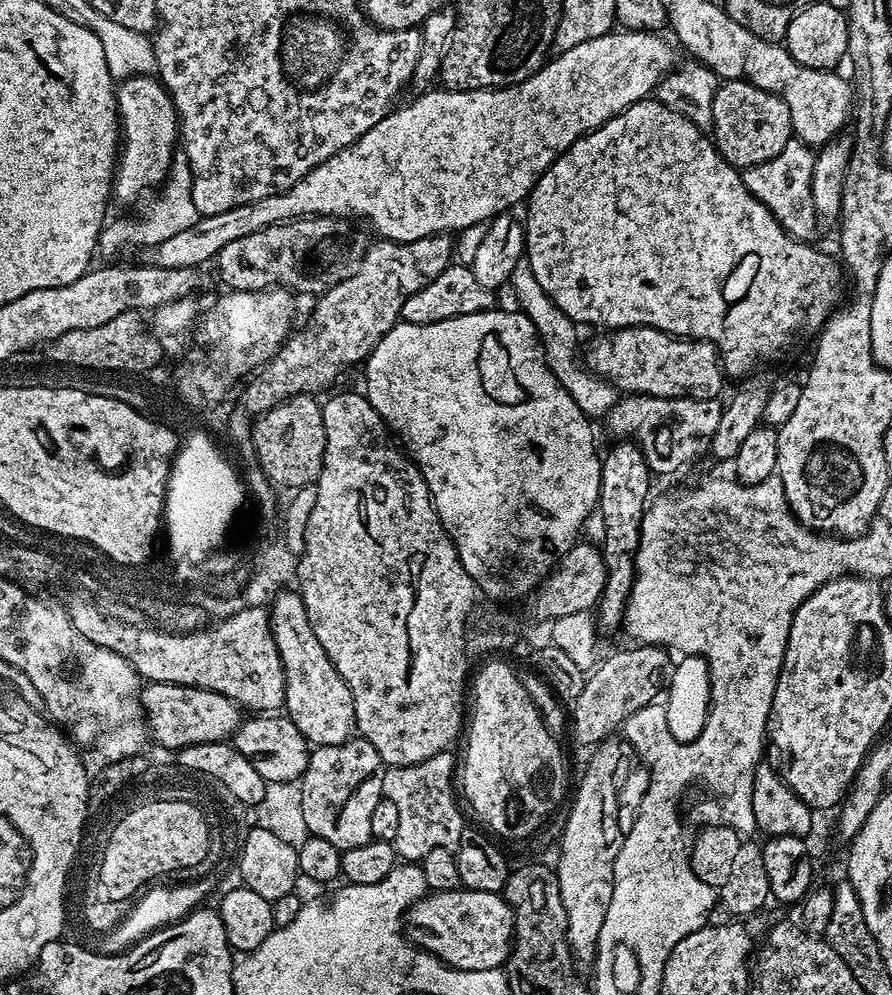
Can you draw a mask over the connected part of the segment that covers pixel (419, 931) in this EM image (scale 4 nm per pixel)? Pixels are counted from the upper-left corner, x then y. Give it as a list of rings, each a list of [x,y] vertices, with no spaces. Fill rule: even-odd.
[[[463,887],[453,892],[432,892],[416,901],[406,912],[406,935],[418,948],[437,956],[450,968],[462,970],[503,969],[508,963],[508,953],[514,929],[512,908],[499,892],[470,892]]]

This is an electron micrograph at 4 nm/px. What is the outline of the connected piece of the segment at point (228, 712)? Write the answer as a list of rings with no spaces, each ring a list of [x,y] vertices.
[[[145,683],[138,693],[141,709],[146,717],[146,727],[153,741],[157,740],[164,748],[179,750],[192,744],[218,744],[227,741],[240,726],[242,709],[230,698],[214,694],[201,688],[187,688],[181,684]]]

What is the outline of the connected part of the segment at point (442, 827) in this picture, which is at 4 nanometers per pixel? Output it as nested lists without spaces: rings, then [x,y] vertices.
[[[445,750],[426,758],[421,764],[407,764],[401,768],[385,767],[379,782],[383,799],[394,802],[398,810],[398,834],[394,841],[397,857],[404,862],[419,862],[430,850],[439,848],[455,849],[460,842],[460,835],[464,833],[466,821],[460,817],[460,808],[452,797],[452,755]]]

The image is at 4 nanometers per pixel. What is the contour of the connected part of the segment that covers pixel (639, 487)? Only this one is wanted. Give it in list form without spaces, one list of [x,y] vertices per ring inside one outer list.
[[[624,438],[602,456],[600,466],[600,502],[598,517],[604,523],[604,565],[608,571],[606,586],[600,595],[600,602],[594,609],[594,620],[599,631],[612,632],[624,624],[624,612],[628,599],[632,597],[632,583],[636,580],[636,551],[640,545],[640,530],[644,509],[650,503],[648,483],[654,480],[654,473],[648,469],[646,458],[637,444]]]

